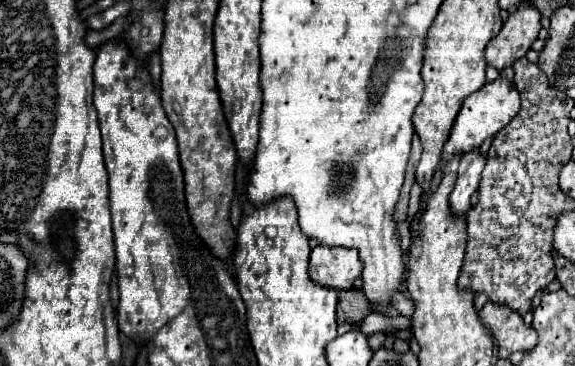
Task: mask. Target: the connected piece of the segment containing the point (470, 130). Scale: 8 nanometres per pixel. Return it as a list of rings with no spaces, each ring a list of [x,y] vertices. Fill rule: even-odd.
[[[495,78],[493,82],[485,82],[475,94],[471,94],[469,98],[465,98],[463,108],[455,120],[453,132],[445,144],[443,150],[443,160],[449,162],[453,158],[453,154],[465,154],[471,148],[479,148],[483,144],[485,138],[495,136],[499,130],[503,130],[519,112],[519,92],[515,88],[515,84],[507,78]]]

